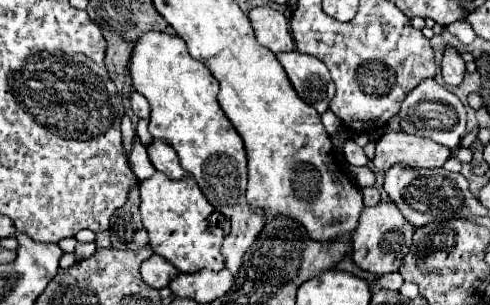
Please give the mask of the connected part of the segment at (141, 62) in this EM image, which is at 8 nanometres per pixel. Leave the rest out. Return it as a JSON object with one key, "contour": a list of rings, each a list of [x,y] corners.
{"contour":[[[145,31],[135,41],[129,71],[133,89],[151,105],[149,133],[177,151],[181,167],[197,181],[207,201],[211,201],[211,205],[215,205],[225,217],[231,217],[231,233],[225,237],[221,253],[225,257],[225,269],[229,269],[231,275],[237,275],[245,251],[255,243],[265,225],[265,215],[251,211],[245,201],[245,147],[217,103],[219,83],[207,67],[187,53],[181,37],[163,31]]]}

